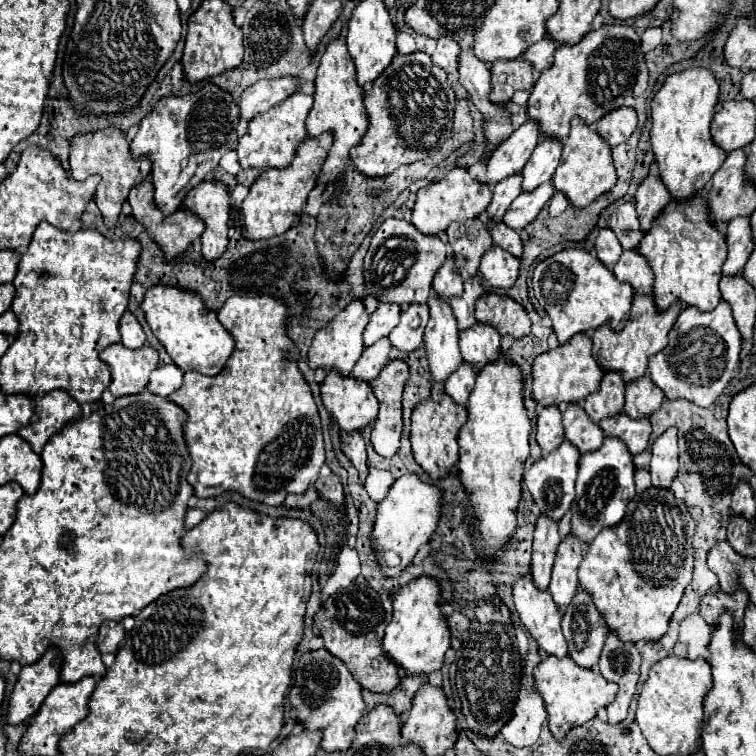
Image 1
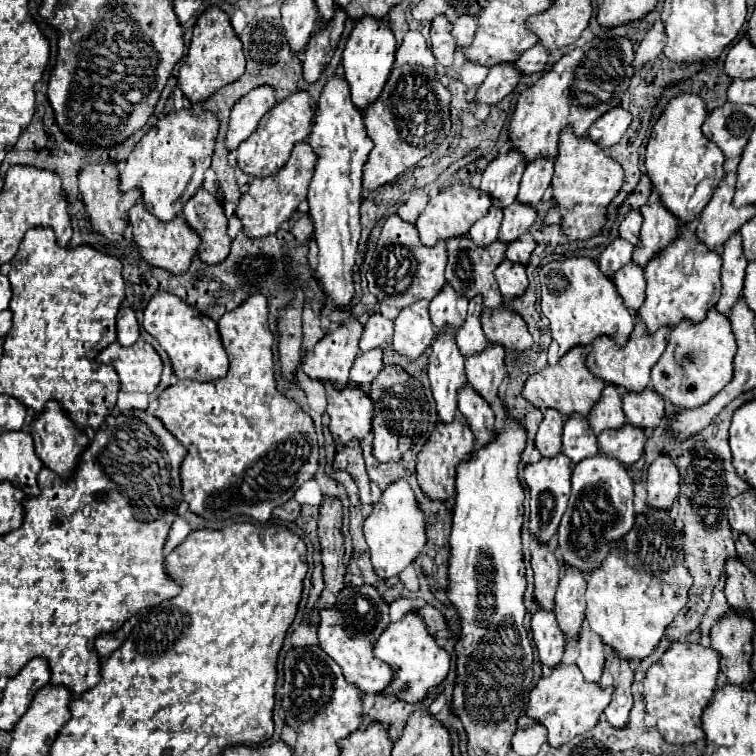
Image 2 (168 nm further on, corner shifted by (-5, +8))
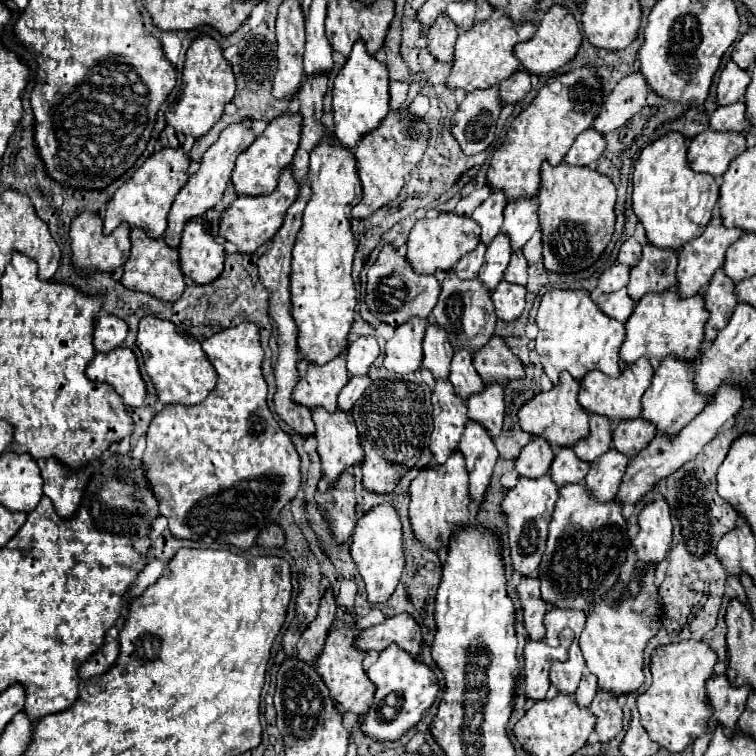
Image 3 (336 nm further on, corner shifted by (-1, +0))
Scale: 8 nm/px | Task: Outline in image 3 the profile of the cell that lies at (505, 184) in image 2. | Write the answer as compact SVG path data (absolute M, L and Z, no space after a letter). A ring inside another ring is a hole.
M492 192L490 198L486 202L482 202L472 218L476 220L476 224L480 226L480 242L482 244L490 244L494 240L494 236L500 232L500 222L502 222L502 210L506 206L506 198L500 192Z

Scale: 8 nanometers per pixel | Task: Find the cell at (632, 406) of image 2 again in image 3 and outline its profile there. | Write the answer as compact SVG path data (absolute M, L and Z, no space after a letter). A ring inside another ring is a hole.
M636 418L632 422L620 422L618 426L614 426L612 436L614 448L624 456L634 458L642 448L646 448L654 440L656 430Z

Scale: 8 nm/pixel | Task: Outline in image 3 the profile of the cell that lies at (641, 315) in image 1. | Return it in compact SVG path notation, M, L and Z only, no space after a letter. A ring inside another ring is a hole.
M636 362L636 366L632 366L632 370L624 370L618 378L608 378L602 372L594 370L588 372L586 378L580 382L580 394L578 394L578 402L580 406L588 412L588 414L598 414L608 418L610 422L620 422L620 420L632 420L640 416L640 398L646 392L646 388L652 382L652 366L650 362Z

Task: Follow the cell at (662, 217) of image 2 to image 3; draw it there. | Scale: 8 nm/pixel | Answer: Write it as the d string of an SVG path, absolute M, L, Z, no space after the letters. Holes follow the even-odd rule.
M644 246L642 260L632 268L628 282L628 296L638 302L644 294L664 292L676 286L678 256L672 250L656 250L656 246Z

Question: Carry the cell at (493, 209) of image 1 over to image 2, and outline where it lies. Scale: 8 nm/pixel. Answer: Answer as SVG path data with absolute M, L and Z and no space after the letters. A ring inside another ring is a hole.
M492 206L484 218L480 218L472 228L470 228L470 238L478 246L486 246L498 238L500 232L500 222L502 222L502 206Z

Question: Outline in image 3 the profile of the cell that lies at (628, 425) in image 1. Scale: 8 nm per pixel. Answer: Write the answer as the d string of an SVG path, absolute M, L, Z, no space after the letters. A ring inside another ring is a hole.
M608 450L608 454L596 458L596 462L590 464L590 472L584 478L588 494L596 502L614 500L626 466L628 458L624 458L624 454L616 454L614 450Z

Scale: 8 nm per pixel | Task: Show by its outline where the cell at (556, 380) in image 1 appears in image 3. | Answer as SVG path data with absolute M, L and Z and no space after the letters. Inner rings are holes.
M568 372L560 376L560 382L550 392L540 392L532 400L528 400L520 412L520 428L532 436L544 438L552 448L572 448L578 440L582 440L588 434L588 418L584 410L580 410L578 404L578 382L572 380Z

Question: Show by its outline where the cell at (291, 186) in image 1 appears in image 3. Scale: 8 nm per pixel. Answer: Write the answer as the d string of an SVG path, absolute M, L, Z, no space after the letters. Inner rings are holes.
M288 168L282 172L278 180L278 188L268 196L238 196L222 214L218 236L238 246L238 252L242 254L254 254L264 242L270 242L272 236L280 230L288 206L296 200L296 182L292 182L292 174L288 174Z

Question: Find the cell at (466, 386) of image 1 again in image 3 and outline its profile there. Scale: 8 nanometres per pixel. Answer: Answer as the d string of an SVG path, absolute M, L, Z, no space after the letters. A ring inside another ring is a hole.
M470 420L464 430L464 438L460 442L460 452L464 454L466 470L468 470L468 478L470 478L468 480L470 498L472 498L472 502L482 504L486 490L490 486L494 464L498 460L498 450L494 446L492 438L488 438L488 434L484 434L484 428L476 426L476 422Z

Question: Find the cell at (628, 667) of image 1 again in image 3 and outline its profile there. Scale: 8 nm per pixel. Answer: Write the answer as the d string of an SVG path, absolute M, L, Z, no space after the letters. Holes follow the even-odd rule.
M596 694L590 706L592 714L596 716L596 734L598 742L610 742L622 730L622 710L612 698L612 694Z

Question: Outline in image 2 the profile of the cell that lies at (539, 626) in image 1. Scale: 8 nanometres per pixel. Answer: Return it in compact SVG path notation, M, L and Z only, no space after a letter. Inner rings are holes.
M538 606L538 610L532 614L532 640L544 666L554 668L560 664L566 640L552 610Z

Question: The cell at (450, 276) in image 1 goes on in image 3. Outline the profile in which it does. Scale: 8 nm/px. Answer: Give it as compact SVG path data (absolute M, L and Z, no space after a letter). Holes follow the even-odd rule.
M430 324L424 336L424 360L422 366L432 372L436 380L444 380L450 376L452 348L448 346L448 334L440 330L436 324Z

